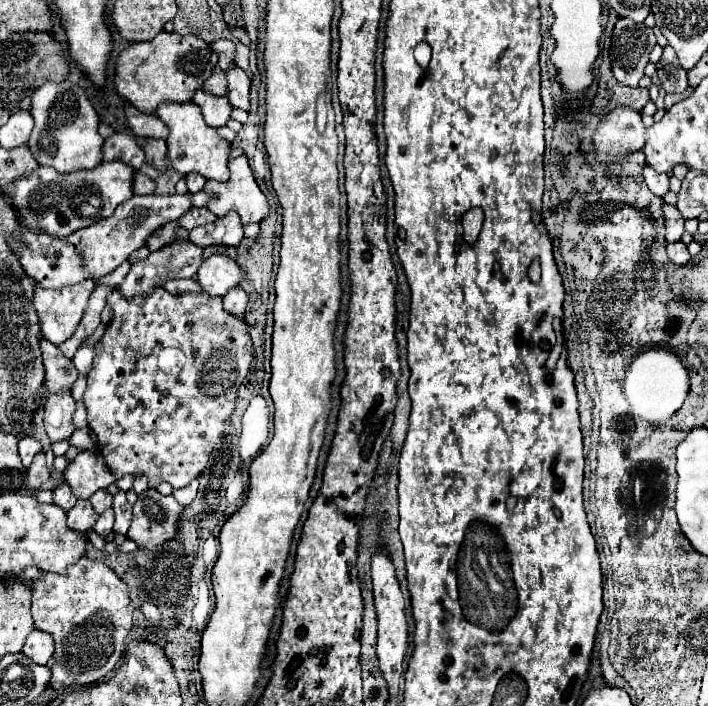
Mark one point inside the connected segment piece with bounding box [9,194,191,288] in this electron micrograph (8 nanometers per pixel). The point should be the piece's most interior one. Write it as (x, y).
(97, 250)

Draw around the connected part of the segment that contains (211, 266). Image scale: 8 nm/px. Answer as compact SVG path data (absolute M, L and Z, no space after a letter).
M213 254L203 260L197 272L197 282L209 296L225 296L227 290L237 286L241 278L243 270L237 266L237 262L223 254Z

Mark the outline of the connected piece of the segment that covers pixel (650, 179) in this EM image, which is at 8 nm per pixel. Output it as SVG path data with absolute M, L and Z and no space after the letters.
M645 166L643 170L645 176L645 184L649 186L649 190L657 196L665 196L669 192L669 176L667 174L659 174L655 172L651 166Z

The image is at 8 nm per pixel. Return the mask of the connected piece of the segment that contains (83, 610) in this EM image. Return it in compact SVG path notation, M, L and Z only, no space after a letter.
M83 556L69 568L67 576L39 570L39 576L33 580L31 612L35 628L55 638L55 654L47 664L53 672L51 686L63 690L107 678L125 652L123 642L133 626L133 610L129 608L127 584L101 560Z

